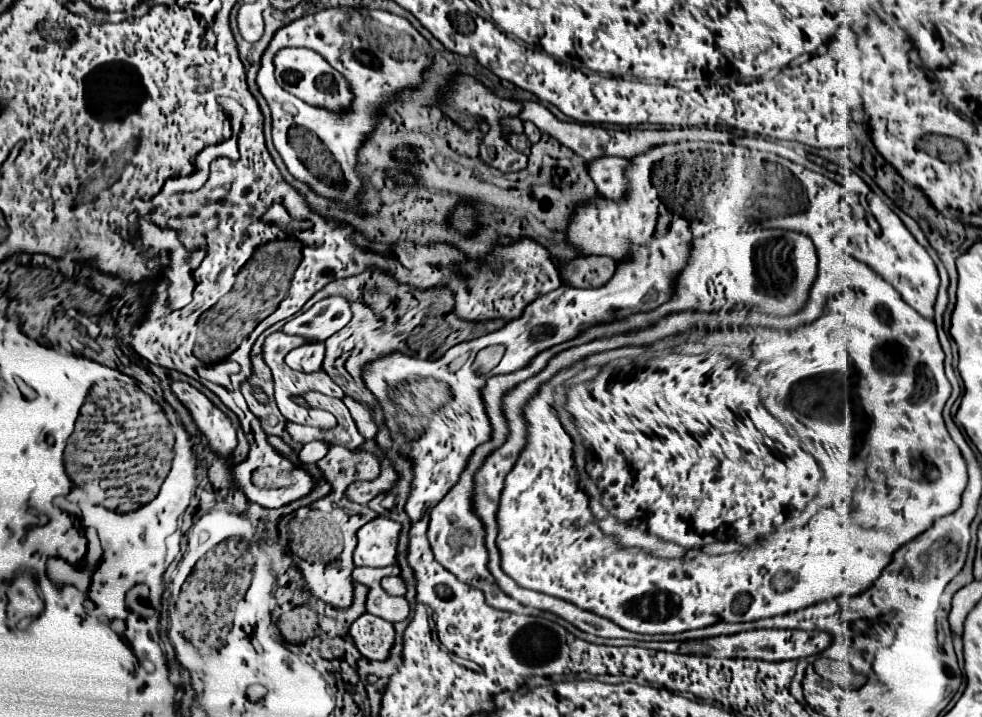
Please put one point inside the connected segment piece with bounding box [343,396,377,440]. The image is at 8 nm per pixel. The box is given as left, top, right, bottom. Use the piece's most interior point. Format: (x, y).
(360, 415)

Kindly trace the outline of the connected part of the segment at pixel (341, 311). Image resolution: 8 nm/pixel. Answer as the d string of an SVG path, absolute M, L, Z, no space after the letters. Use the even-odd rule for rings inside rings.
M329 296L313 304L307 312L301 312L299 316L287 320L287 324L281 330L291 336L301 336L309 342L325 342L327 336L341 330L349 320L349 302L341 296ZM327 328L331 330L325 332Z

